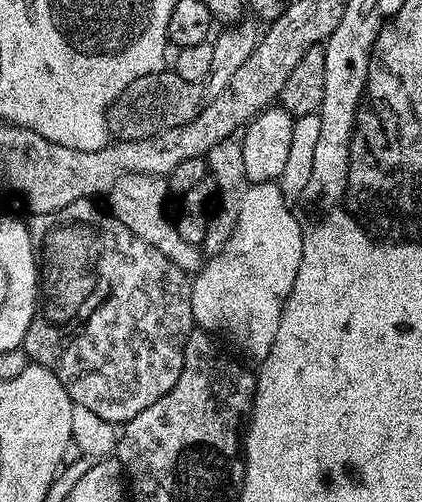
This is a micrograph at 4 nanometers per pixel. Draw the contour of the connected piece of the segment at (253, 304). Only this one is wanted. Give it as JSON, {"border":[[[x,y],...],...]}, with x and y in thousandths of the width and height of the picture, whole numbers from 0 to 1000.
{"border":[[[656,363],[592,365],[590,376],[559,408],[562,434],[533,490],[476,530],[455,556],[455,629],[479,657],[526,679],[538,677],[592,731],[611,731],[640,703],[668,631],[668,612],[697,568],[716,520],[716,462],[706,432],[680,418],[680,396]]]}

